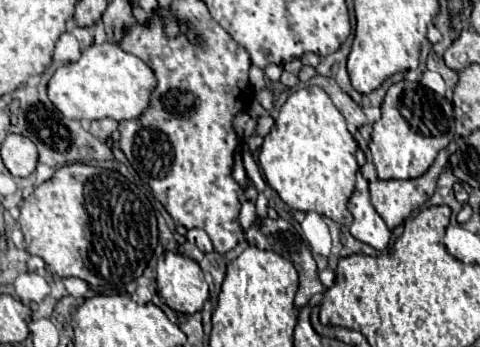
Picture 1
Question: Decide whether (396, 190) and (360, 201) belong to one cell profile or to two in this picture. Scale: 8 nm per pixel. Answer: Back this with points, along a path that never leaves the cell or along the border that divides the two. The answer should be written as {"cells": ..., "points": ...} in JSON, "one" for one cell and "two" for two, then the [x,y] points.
{"cells":"two","points":[[369,183],[372,205],[378,212],[378,215],[382,217],[388,229],[391,230]]}

